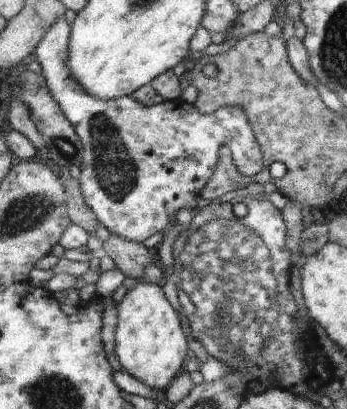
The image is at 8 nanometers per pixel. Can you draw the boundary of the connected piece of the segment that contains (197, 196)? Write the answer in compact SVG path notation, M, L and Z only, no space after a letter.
M62 17L57 20L57 23L44 36L39 47L36 49L36 61L41 67L41 73L46 77L48 86L52 96L58 101L60 108L65 112L68 120L74 125L82 144L84 145L83 161L80 166L81 175L78 179L81 184L81 191L86 201L86 204L97 214L99 222L110 233L120 235L121 237L133 240L142 244L146 238L154 236L156 232L162 232L170 222L177 222L185 230L192 222L193 213L196 212L204 203L203 190L207 187L208 181L212 178L216 166L219 166L218 151L221 146L227 145L232 151L235 165L239 171L247 177L253 177L254 175L260 174L263 169L264 159L261 146L259 145L258 139L254 136L248 115L245 112L235 106L219 108L215 113L205 115L200 112L200 109L195 103L186 102L182 99L176 99L175 101L162 101L158 104L152 104L146 106L143 102L137 101L134 97L128 95L125 97L118 97L115 99L104 100L96 95L91 95L76 79L73 79L71 70L68 68L69 59L69 42L71 39L71 25Z

